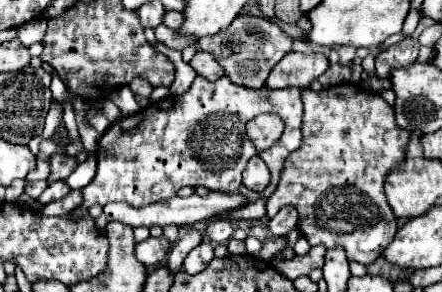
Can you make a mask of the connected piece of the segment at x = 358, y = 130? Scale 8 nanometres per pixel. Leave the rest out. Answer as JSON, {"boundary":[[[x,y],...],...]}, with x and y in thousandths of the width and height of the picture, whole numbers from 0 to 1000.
{"boundary":[[[767,284],[731,312],[690,305],[681,339],[690,360],[686,490],[649,538],[631,640],[604,682],[604,743],[613,743],[613,702],[663,702],[676,723],[672,784],[699,839],[735,839],[740,853],[776,846],[790,894],[835,908],[871,860],[898,798],[898,750],[876,695],[867,627],[876,599],[916,551],[930,455],[894,435],[889,366],[857,318],[839,325],[839,312],[826,312],[817,291]]]}

